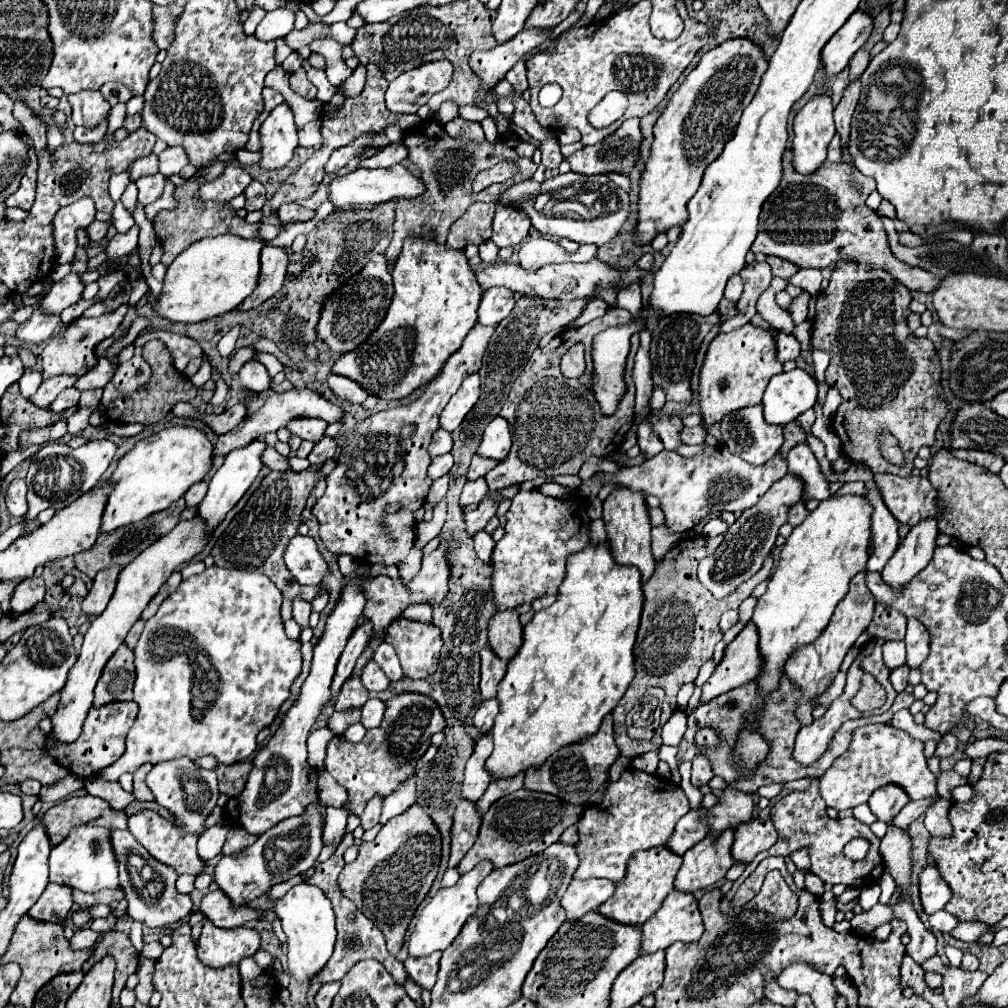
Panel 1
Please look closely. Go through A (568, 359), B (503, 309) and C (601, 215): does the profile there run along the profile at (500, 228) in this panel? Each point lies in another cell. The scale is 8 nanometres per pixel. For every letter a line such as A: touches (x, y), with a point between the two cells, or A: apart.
A: apart
B: apart
C: touches (518, 210)

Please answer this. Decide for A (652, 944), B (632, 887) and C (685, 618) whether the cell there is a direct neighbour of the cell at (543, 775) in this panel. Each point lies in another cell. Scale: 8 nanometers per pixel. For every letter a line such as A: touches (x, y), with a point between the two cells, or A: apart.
A: apart
B: apart
C: touches (613, 728)

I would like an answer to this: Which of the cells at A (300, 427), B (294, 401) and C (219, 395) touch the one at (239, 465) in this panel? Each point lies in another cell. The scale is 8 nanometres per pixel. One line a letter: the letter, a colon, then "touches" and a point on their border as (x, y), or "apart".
A: apart
B: touches (243, 446)
C: apart

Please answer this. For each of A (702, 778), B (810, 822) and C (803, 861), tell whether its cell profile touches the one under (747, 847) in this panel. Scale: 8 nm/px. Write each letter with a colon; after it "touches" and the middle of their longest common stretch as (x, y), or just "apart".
A: apart
B: touches (773, 844)
C: apart

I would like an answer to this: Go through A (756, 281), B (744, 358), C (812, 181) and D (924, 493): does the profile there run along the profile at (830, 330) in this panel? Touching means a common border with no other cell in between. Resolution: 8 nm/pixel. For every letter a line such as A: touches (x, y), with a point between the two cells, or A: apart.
A: apart
B: apart
C: touches (876, 268)
D: touches (892, 473)

